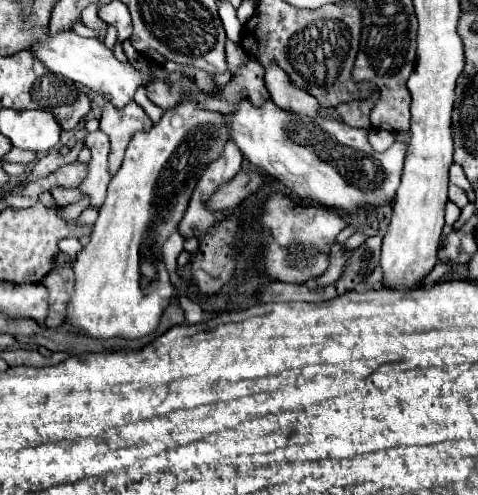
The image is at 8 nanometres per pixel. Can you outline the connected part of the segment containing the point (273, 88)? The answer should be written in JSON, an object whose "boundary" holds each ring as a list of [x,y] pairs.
{"boundary":[[[272,61],[266,67],[264,81],[266,81],[266,89],[272,101],[278,103],[278,107],[294,111],[294,113],[304,113],[310,117],[318,113],[320,109],[318,101],[304,89],[298,89],[296,85],[292,85],[290,77],[286,77],[286,71],[282,71],[282,67],[278,67],[276,61]]]}

